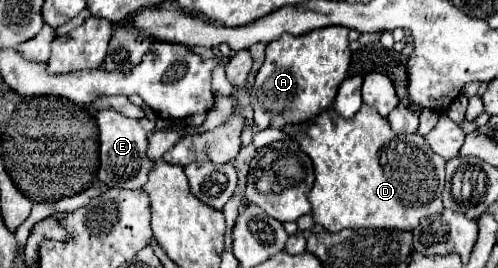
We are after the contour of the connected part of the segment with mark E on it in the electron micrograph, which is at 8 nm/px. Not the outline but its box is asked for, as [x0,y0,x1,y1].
[98,110,154,190]

